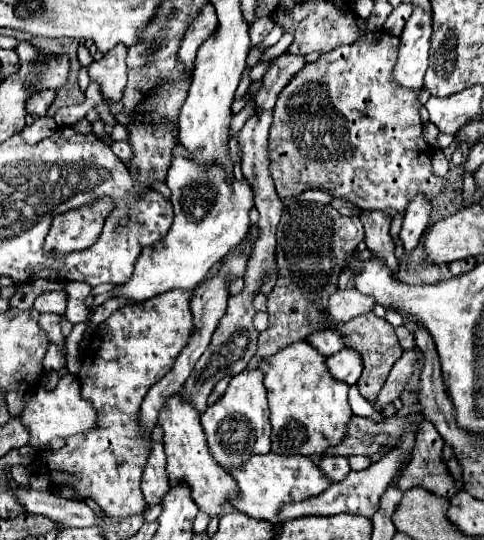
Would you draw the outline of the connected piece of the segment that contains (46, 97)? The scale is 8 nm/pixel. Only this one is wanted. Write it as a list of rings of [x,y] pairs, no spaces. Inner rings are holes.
[[[43,89],[43,91],[39,91],[39,93],[35,93],[27,99],[25,109],[27,109],[29,115],[45,115],[53,99],[55,99],[55,91],[53,89]]]

